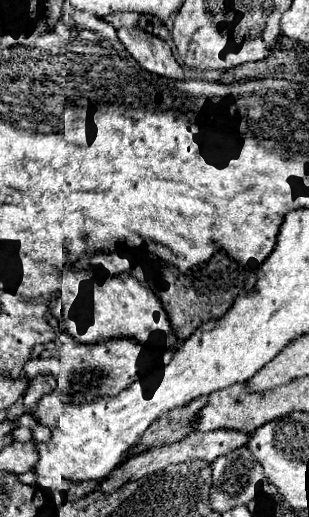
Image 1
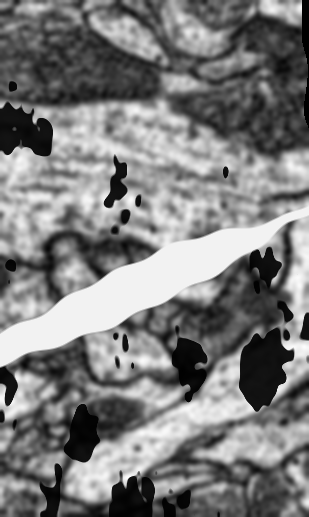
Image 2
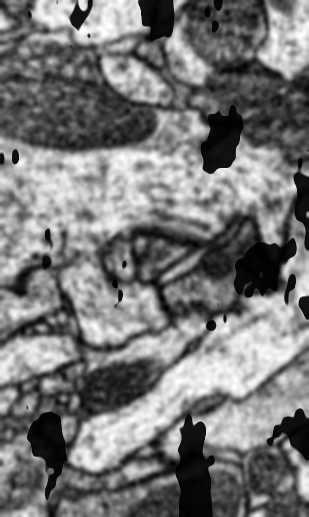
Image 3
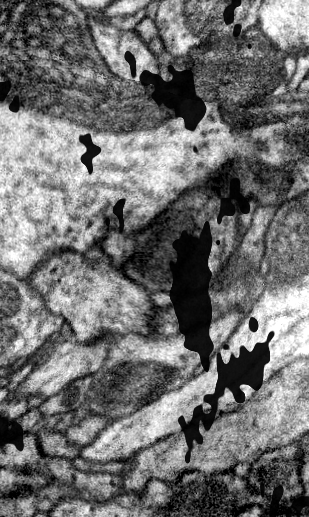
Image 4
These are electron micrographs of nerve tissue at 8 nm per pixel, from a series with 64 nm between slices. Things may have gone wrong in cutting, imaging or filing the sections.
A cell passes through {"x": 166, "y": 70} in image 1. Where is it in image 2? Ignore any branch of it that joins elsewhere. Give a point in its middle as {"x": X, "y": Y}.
{"x": 128, "y": 34}

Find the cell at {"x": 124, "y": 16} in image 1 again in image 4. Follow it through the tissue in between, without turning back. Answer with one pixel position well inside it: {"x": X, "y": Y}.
{"x": 129, "y": 22}

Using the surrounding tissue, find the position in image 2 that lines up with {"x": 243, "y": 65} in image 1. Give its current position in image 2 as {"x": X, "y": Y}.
{"x": 228, "y": 55}

